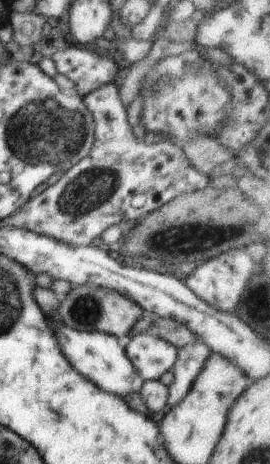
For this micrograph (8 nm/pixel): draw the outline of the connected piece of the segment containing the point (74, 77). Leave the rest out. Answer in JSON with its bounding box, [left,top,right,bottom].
[50,46,119,97]

